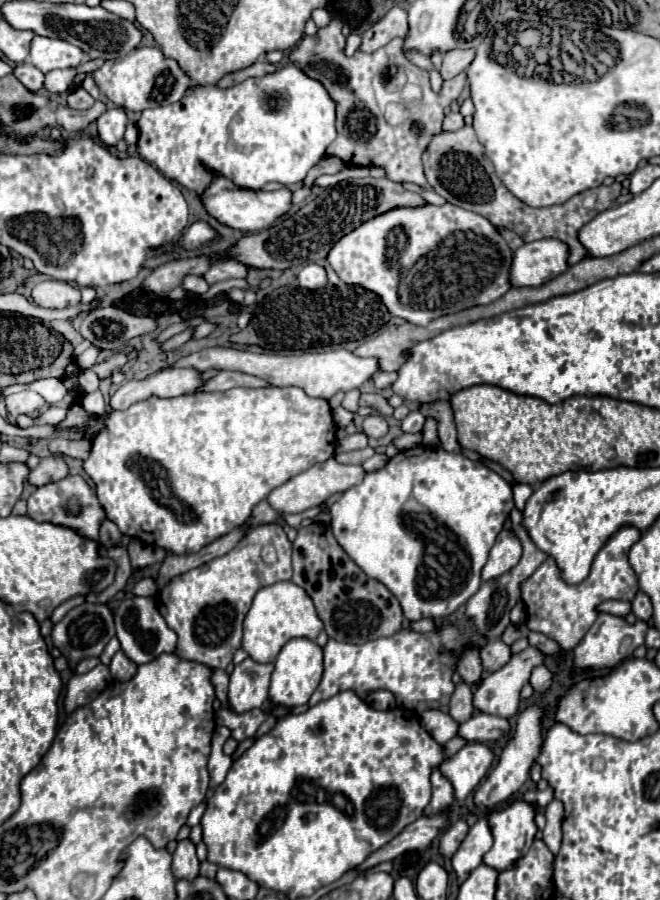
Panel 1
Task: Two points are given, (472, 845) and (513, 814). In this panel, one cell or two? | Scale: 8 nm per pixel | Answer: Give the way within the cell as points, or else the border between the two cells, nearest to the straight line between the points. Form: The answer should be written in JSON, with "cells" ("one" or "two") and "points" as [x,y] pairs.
{"cells":"two","points":[[483,862],[484,855],[488,853],[488,851],[492,848],[494,842],[492,828],[490,827],[490,822],[488,821],[488,818],[485,814]]}

